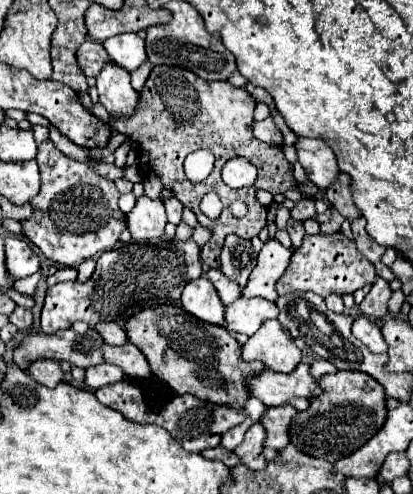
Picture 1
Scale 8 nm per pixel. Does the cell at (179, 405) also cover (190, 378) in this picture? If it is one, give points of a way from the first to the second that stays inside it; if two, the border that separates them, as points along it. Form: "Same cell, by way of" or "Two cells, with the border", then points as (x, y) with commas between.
Two cells, with the border (152, 376), (163, 380), (177, 395), (192, 394), (192, 396), (196, 396), (196, 398), (208, 401), (209, 403), (244, 407)

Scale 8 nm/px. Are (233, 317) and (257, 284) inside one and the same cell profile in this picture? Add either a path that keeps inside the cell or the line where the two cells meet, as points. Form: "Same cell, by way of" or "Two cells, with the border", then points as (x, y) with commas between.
Two cells, with the border (242, 296), (244, 298), (260, 297), (268, 299), (269, 301), (275, 301)

